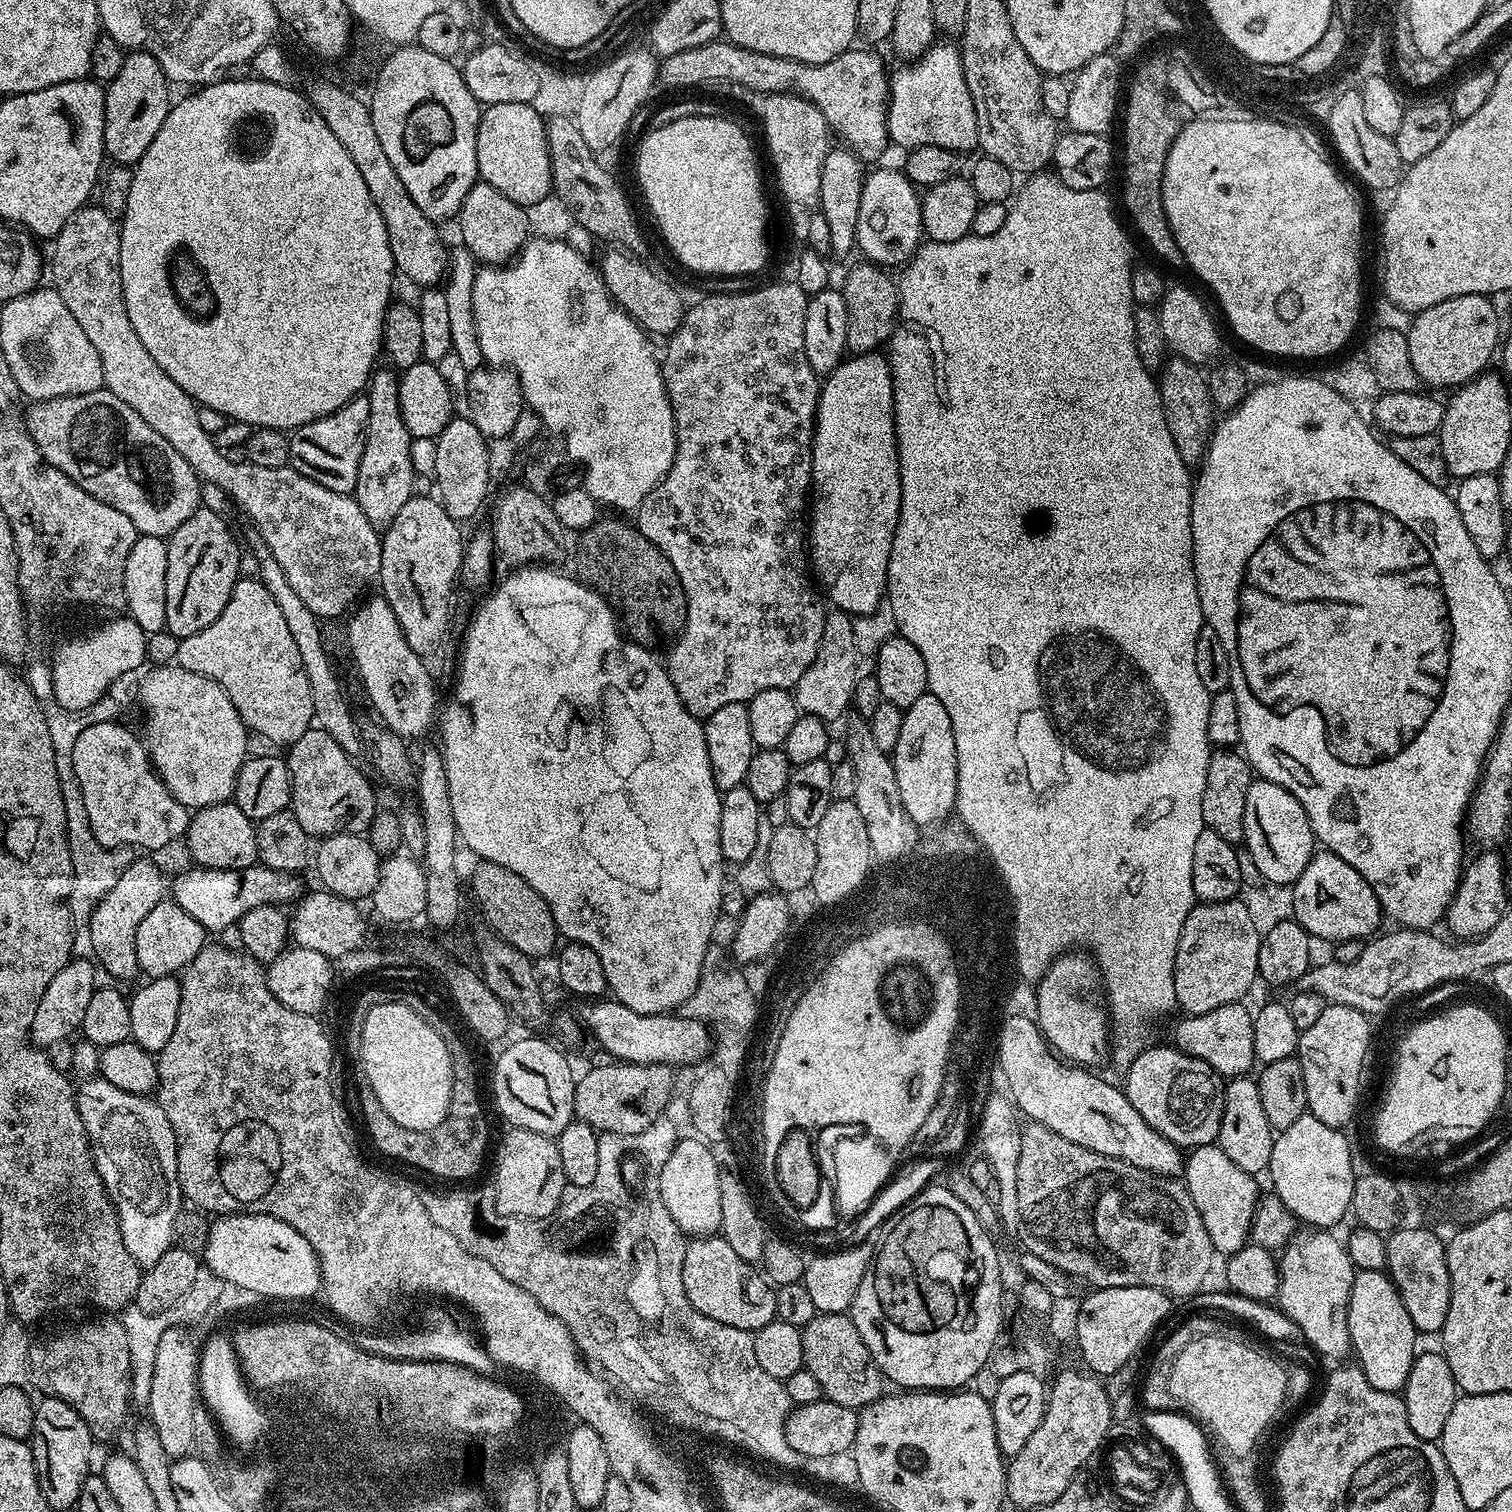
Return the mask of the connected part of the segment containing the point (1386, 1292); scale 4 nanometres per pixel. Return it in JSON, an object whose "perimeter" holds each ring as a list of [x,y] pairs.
{"perimeter":[[[1357,1271],[1350,1286],[1348,1325],[1354,1356],[1360,1359],[1358,1367],[1366,1374],[1366,1382],[1377,1390],[1399,1393],[1406,1378],[1410,1378],[1410,1366],[1418,1355],[1418,1333],[1387,1271]]]}

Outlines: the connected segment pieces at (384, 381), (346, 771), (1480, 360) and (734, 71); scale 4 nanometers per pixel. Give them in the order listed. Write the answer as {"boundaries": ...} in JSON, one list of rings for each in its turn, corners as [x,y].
{"boundaries":[[[[383,367],[373,371],[366,389],[370,402],[370,426],[366,426],[366,446],[362,450],[354,493],[358,506],[362,506],[362,514],[366,514],[366,518],[378,530],[387,530],[394,518],[398,518],[402,506],[406,506],[414,494],[418,477],[410,458],[413,439],[406,430],[406,422],[402,422],[402,406],[398,406],[400,381],[395,371]]],[[[315,726],[308,728],[306,734],[287,749],[286,759],[292,779],[290,811],[308,837],[367,833],[378,811],[376,792],[371,782],[360,773],[361,765],[352,760],[334,738],[330,738],[326,730]]],[[[1466,294],[1446,298],[1446,302],[1438,302],[1438,306],[1430,306],[1411,317],[1412,325],[1406,328],[1410,362],[1414,362],[1414,370],[1425,385],[1455,390],[1491,365],[1488,363],[1492,355],[1494,360],[1502,340],[1500,316],[1492,303],[1487,296]]],[[[717,38],[706,42],[706,46],[694,46],[694,50],[682,50],[682,54],[674,54],[673,56],[663,57],[662,63],[658,68],[658,80],[661,85],[665,84],[668,88],[692,88],[695,84],[719,84],[724,86],[727,84],[741,83],[742,86],[748,87],[751,92],[755,94],[771,94],[774,92],[790,92],[793,91],[798,96],[805,96],[809,102],[814,106],[818,106],[818,110],[822,110],[822,118],[826,118],[829,129],[833,133],[836,132],[841,136],[843,143],[854,153],[855,156],[859,156],[861,160],[865,162],[871,162],[876,160],[884,152],[884,147],[889,147],[890,137],[888,135],[888,89],[890,87],[890,72],[889,69],[884,69],[884,60],[880,56],[875,56],[872,52],[856,52],[857,50],[849,50],[842,53],[840,56],[835,56],[830,62],[825,64],[803,64],[797,60],[791,60],[790,58],[778,58],[777,56],[771,56],[770,54],[758,54],[754,50],[746,50],[740,48],[737,44],[733,44],[731,40],[727,38]]]]}

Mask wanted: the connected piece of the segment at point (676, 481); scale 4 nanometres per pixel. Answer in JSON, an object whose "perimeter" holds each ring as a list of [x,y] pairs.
{"perimeter":[[[794,282],[768,284],[765,288],[740,292],[737,296],[705,295],[698,306],[685,311],[681,325],[675,333],[667,337],[668,349],[662,352],[664,385],[672,403],[676,427],[676,453],[664,481],[650,490],[648,497],[635,509],[634,523],[649,542],[658,546],[662,554],[666,554],[684,587],[688,621],[671,645],[672,653],[666,659],[666,667],[684,708],[697,718],[706,718],[722,706],[747,704],[749,700],[762,694],[762,690],[795,689],[798,678],[802,678],[802,674],[806,674],[806,670],[814,662],[818,646],[822,642],[825,601],[814,587],[814,580],[810,575],[810,556],[806,551],[806,501],[809,499],[812,483],[812,435],[822,383],[821,377],[817,376],[806,358],[804,311],[808,298]]]}

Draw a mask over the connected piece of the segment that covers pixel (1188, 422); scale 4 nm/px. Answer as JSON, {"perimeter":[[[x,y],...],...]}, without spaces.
{"perimeter":[[[1172,358],[1172,361],[1169,359],[1163,365],[1160,374],[1158,387],[1166,414],[1166,426],[1170,426],[1170,434],[1178,446],[1178,454],[1182,454],[1185,464],[1199,465],[1208,450],[1208,442],[1212,438],[1214,427],[1214,419],[1212,420],[1214,405],[1205,373],[1189,360]]]}

